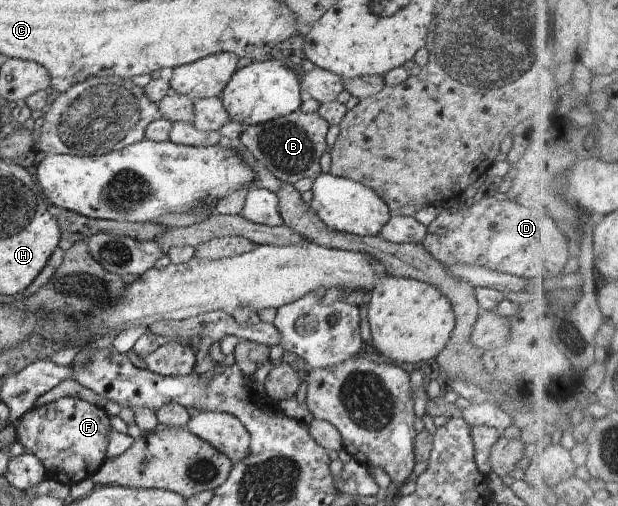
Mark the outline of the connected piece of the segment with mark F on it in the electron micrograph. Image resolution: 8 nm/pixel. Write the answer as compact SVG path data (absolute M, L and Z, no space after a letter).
M63 397L43 406L34 405L23 413L17 426L16 442L25 448L25 453L39 459L49 478L68 474L71 482L77 483L91 478L106 460L111 428L110 415L104 409L81 398Z

